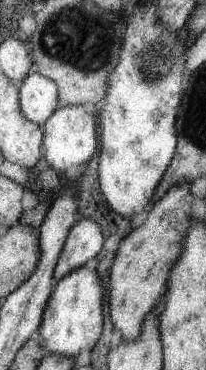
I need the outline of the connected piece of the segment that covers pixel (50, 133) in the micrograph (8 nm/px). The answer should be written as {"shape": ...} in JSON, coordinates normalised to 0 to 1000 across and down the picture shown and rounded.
{"shape":[[[330,284],[291,289],[233,319],[214,341],[214,408],[233,446],[282,468],[345,470],[383,454],[408,454],[447,419],[476,408],[476,376],[466,376],[466,327],[447,332],[437,316],[408,305],[413,284]]]}

